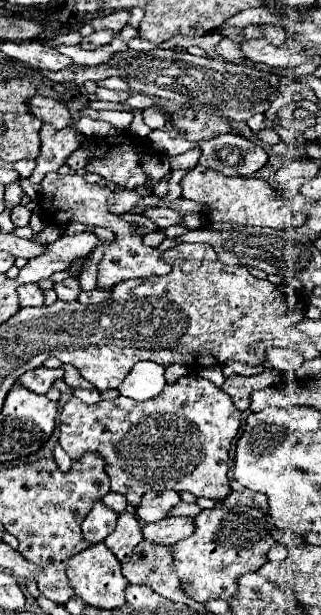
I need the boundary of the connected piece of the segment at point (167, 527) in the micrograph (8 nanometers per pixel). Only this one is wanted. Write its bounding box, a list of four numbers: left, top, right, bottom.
[142,516,196,544]

